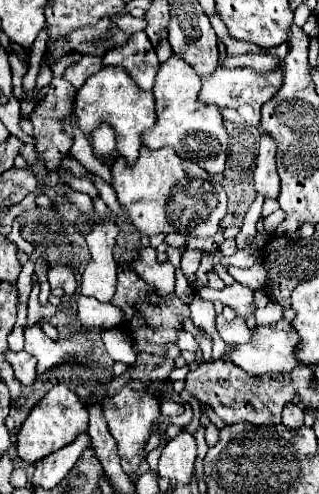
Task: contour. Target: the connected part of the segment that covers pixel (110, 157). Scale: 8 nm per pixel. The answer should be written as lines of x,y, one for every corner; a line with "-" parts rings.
103,122
99,124
95,130
89,132
89,142
93,148
93,154
99,162
113,166
115,164
115,156
117,156
117,146
115,146
115,130

